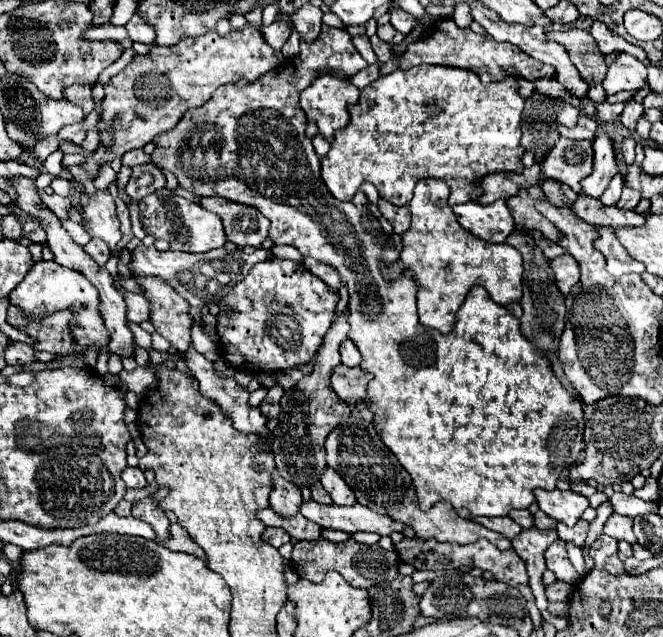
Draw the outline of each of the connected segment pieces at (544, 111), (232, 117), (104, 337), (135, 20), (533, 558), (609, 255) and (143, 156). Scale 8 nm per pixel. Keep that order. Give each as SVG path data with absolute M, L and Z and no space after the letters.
M534 94L526 100L526 108L524 108L524 124L522 124L522 146L526 150L532 150L538 158L538 164L542 160L542 154L546 154L550 150L550 146L558 140L558 126L574 126L578 120L578 110L570 104Z
M322 24L322 32L318 36L316 42L300 42L302 44L302 50L296 58L292 60L286 60L284 66L278 66L276 70L264 74L260 80L256 82L246 82L246 80L240 80L236 84L228 84L228 86L220 86L212 98L208 100L208 104L200 106L200 108L194 108L194 110L188 110L184 114L184 118L170 130L170 132L164 132L160 138L156 138L156 150L154 150L154 164L162 170L170 170L182 188L186 188L188 192L196 194L196 196L212 196L212 194L218 194L226 200L232 200L232 202L242 202L246 206L254 206L258 208L264 216L270 218L272 226L270 226L270 238L274 244L288 244L288 246L294 246L300 250L302 256L314 256L316 260L324 262L324 264L330 264L334 266L338 272L340 272L340 278L348 284L348 292L350 292L350 316L348 316L348 324L350 324L350 334L348 338L356 344L356 348L360 350L362 354L362 368L366 372L370 372L374 378L372 382L368 384L368 396L372 400L372 412L376 416L376 420L382 422L380 424L379 436L382 438L382 442L392 450L392 454L396 454L396 458L400 460L400 464L408 470L408 474L412 476L414 480L414 488L416 488L416 494L418 494L418 502L420 502L420 508L422 510L430 510L430 506L434 506L436 502L450 502L454 506L454 510L460 510L460 508L468 508L472 514L482 514L482 516L506 516L510 510L514 508L528 508L532 502L534 502L534 494L532 490L534 488L544 488L544 490L554 490L556 488L556 482L560 480L562 476L562 470L564 468L570 468L578 462L578 456L582 452L582 442L578 440L578 422L584 422L584 410L582 410L582 402L578 400L578 396L570 390L566 390L560 380L554 376L552 372L552 366L550 366L550 360L546 358L546 354L540 354L540 350L536 350L536 346L532 346L532 342L528 342L522 332L520 332L520 320L516 316L512 316L504 306L496 304L490 300L488 292L482 288L482 286L474 286L470 288L462 308L458 310L456 314L456 324L454 328L448 332L448 334L442 334L438 330L432 330L432 328L424 328L420 322L418 322L418 314L416 314L416 304L414 304L414 298L416 298L416 284L414 280L408 276L408 274L402 274L398 280L394 282L386 282L382 276L380 276L380 266L378 266L378 260L386 260L386 262L392 262L398 258L398 252L392 248L392 246L384 246L382 240L384 236L382 234L370 234L366 230L362 230L360 226L360 214L362 214L362 208L364 204L368 202L368 198L362 194L362 192L356 192L356 196L348 202L340 202L336 198L332 198L332 194L328 194L328 188L324 186L322 178L320 178L320 158L316 156L314 152L314 146L312 146L312 140L306 138L306 114L304 110L300 108L300 92L304 88L308 88L312 84L312 80L316 78L318 72L330 72L332 76L340 76L340 78L352 78L356 72L364 70L368 64L366 60L358 54L358 50L354 48L352 44L352 36L348 34L346 28L330 28L326 24Z
M38 262L28 272L28 278L16 286L10 294L10 304L24 310L28 318L44 318L44 314L54 314L56 310L72 310L72 336L76 338L76 344L80 346L96 346L98 350L108 346L108 330L104 326L104 320L100 318L100 298L96 294L96 288L76 270L64 268L56 262Z
M138 14L132 16L132 20L126 24L128 30L128 38L132 42L142 42L142 44L152 44L156 34L152 30L152 26L148 26L148 22L144 22Z
M536 526L522 530L514 540L512 546L514 550L520 554L520 558L524 558L526 568L528 568L528 586L532 588L532 594L536 598L536 606L538 610L548 610L548 598L546 598L546 586L542 584L542 574L546 570L544 564L544 550L558 540L556 530L538 530Z
M600 226L598 234L600 234L600 238L594 242L594 248L606 258L606 270L612 276L624 276L624 274L632 274L632 272L644 274L644 266L640 266L636 260L632 262L628 258L628 252L618 242L612 228Z
M130 150L130 152L126 152L124 154L124 158L122 158L122 164L124 166L138 166L138 164L150 164L152 162L152 158L150 158L150 154L146 154L144 150Z

